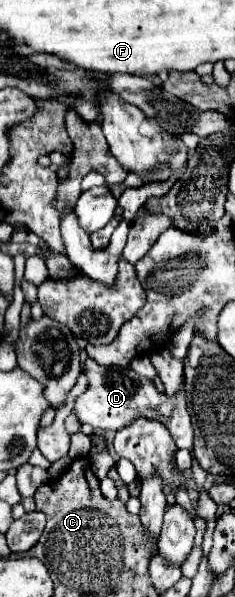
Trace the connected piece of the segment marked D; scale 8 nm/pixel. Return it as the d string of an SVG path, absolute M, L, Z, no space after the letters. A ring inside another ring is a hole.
M86 358L84 362L84 374L88 376L88 390L76 400L74 414L78 416L80 422L92 424L96 430L120 430L128 424L132 424L136 418L148 418L148 420L158 420L164 424L176 446L190 450L194 444L194 428L190 422L190 414L186 408L186 390L184 386L174 394L166 396L166 392L156 390L152 380L138 376L130 368L120 368L120 366L100 366L96 360Z

